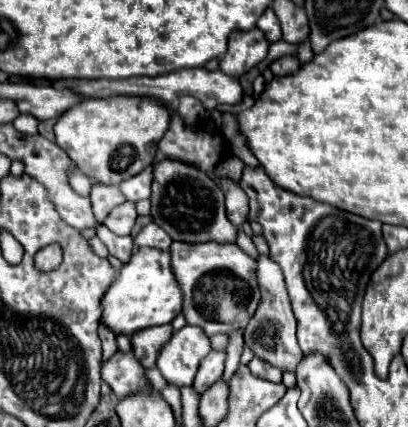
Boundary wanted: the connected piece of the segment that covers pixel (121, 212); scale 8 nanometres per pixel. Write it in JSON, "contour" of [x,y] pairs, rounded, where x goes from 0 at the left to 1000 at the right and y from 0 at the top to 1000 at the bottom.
{"contour":[[[306,473],[297,482],[287,482],[282,492],[272,492],[272,501],[262,506],[262,515],[252,520],[272,543],[292,548],[292,553],[311,553],[321,548],[321,534],[331,525],[336,496],[331,496],[331,478],[326,473]]]}

